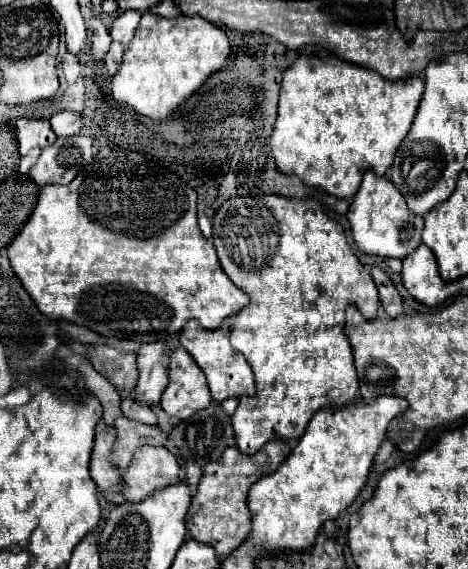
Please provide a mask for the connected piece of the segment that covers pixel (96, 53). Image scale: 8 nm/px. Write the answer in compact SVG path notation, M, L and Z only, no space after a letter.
M87 18L87 28L91 32L91 60L95 64L103 62L105 54L109 52L109 44L111 44L111 36L107 32L107 28L103 26L103 22L99 18Z

